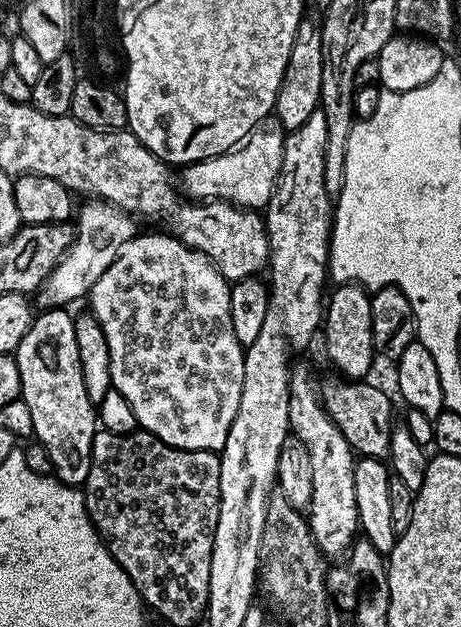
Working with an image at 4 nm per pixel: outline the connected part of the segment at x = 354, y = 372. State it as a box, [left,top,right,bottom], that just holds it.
[321,282,377,380]

